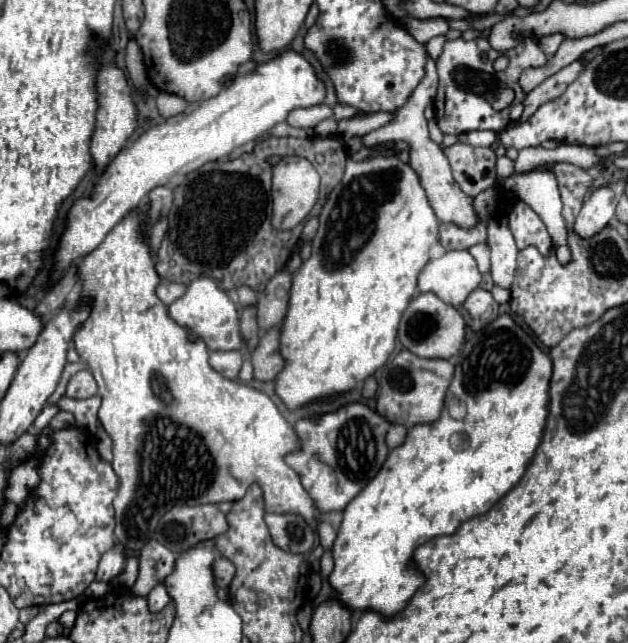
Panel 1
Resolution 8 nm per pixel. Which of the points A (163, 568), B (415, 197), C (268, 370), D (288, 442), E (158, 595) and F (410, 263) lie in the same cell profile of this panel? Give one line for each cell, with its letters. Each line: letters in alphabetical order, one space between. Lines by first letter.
A
B F
C
D
E

